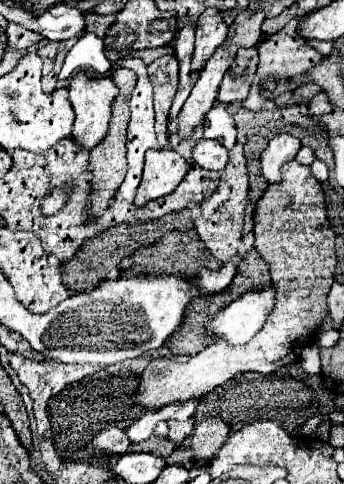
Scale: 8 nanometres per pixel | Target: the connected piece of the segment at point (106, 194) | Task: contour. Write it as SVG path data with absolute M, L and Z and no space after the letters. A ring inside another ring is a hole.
M117 69L111 75L113 83L119 89L117 99L113 101L113 115L111 115L111 123L109 123L109 131L105 135L105 139L93 147L91 157L89 157L89 169L93 171L93 195L91 195L91 213L93 217L99 217L101 211L109 205L109 201L113 199L115 191L119 189L119 185L125 179L125 171L127 171L127 159L125 159L125 133L127 133L127 123L129 123L129 95L135 87L135 73L131 69Z

